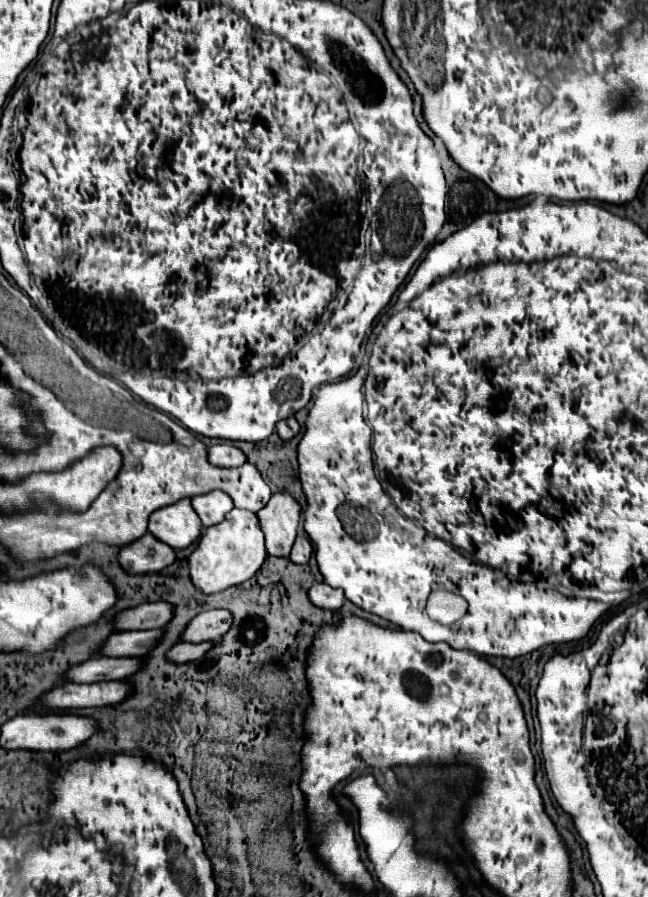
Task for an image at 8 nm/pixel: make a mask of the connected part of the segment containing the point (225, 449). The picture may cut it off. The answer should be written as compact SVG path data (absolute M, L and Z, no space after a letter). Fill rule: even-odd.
M224 443L224 445L214 445L210 447L210 463L218 467L238 467L246 463L246 455L242 449Z

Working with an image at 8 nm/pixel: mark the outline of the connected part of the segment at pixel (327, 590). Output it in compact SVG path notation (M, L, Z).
M314 583L308 591L310 601L314 601L314 605L322 607L322 609L340 609L344 603L344 593L342 589L334 589L328 583Z

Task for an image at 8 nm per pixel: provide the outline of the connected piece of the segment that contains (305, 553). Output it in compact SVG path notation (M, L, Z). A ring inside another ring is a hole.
M300 535L300 537L296 539L296 543L294 543L294 547L292 547L290 561L302 565L302 563L308 563L310 555L312 555L312 545L310 545L310 541L308 541L306 535Z

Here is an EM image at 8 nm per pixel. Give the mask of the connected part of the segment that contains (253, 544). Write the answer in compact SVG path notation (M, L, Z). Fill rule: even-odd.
M232 509L224 523L206 529L198 547L190 555L190 577L202 593L218 593L230 585L248 581L266 559L266 539L260 529L260 519L248 509Z

